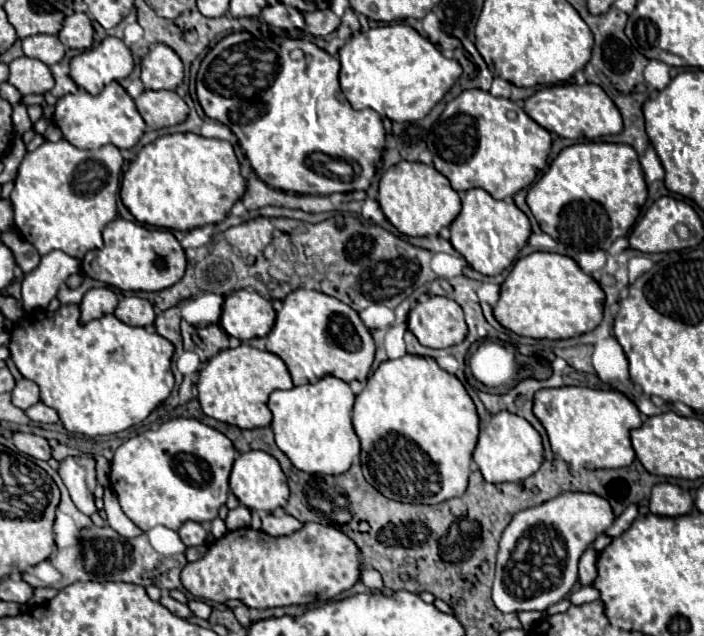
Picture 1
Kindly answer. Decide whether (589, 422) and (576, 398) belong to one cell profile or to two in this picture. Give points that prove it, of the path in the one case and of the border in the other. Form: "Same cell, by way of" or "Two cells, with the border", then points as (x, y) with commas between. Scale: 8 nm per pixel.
Same cell, by way of (579, 410)

